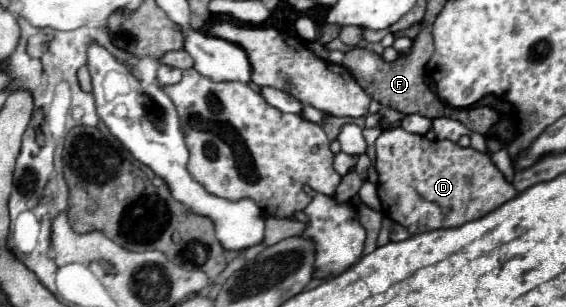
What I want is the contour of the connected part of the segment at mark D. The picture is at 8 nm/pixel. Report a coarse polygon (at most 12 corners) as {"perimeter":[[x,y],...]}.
{"perimeter":[[403,128],[375,140],[383,212],[411,234],[517,196],[489,154]]}

